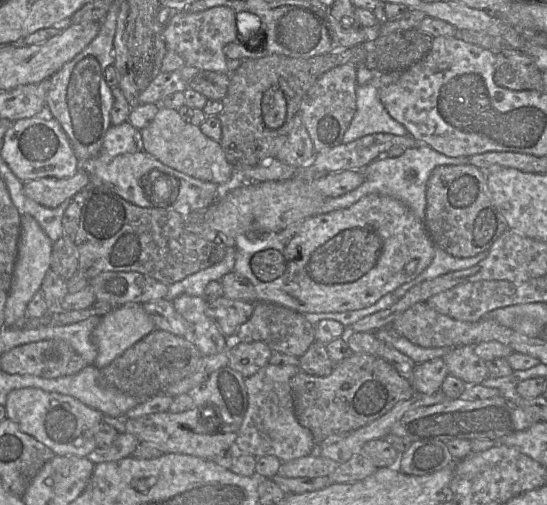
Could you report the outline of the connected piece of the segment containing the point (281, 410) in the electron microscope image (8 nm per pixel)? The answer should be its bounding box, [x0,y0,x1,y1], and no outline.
[234,363,317,462]

